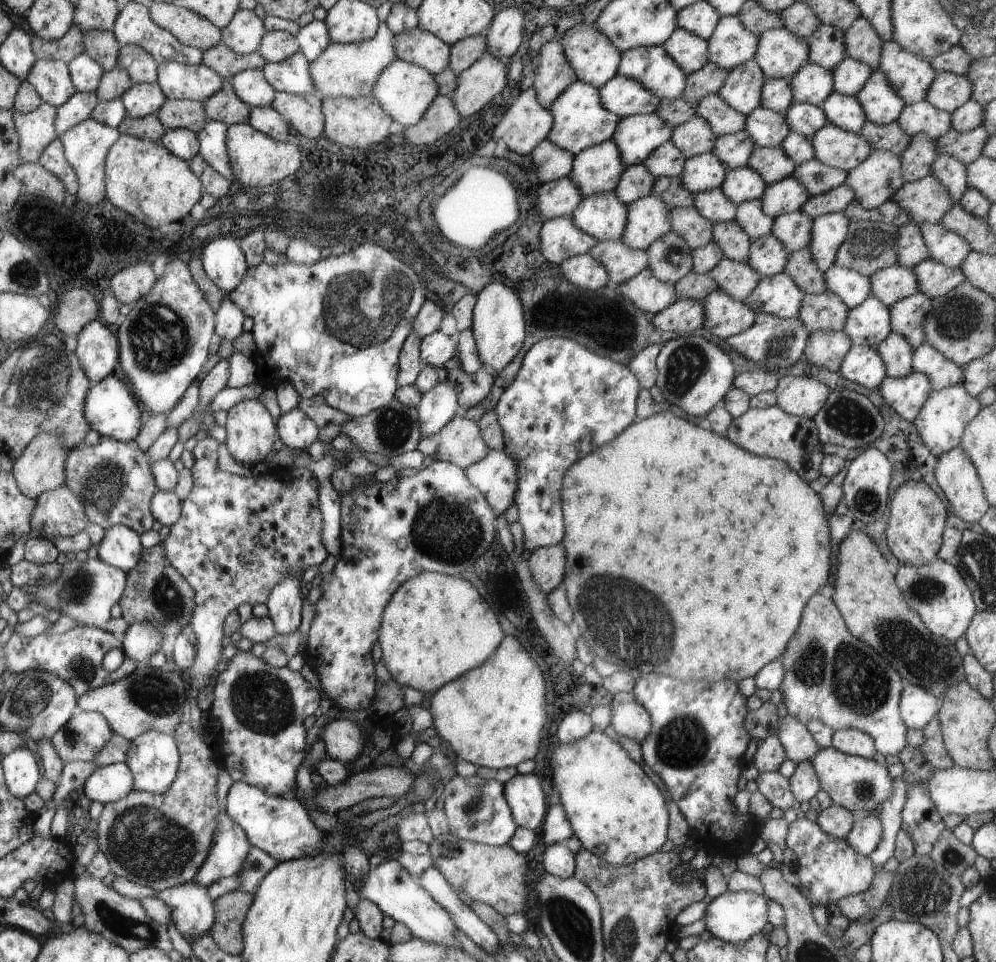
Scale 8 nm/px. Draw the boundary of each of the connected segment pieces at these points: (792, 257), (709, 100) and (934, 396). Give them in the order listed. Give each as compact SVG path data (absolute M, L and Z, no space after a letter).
M808 247L789 253L786 264L783 266L783 271L788 276L791 276L796 286L805 293L819 295L827 290L825 287L824 272L816 266Z
M709 94L699 101L695 114L711 126L717 137L740 132L747 119L745 114L730 108L717 94Z
M958 383L939 391L932 391L926 399L917 417L913 420L917 433L930 452L938 458L949 450L959 446L966 425L980 412L977 397L966 392L964 385Z

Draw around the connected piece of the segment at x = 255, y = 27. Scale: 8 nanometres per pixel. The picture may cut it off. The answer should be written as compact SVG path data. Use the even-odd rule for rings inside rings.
M238 9L230 24L221 28L221 43L226 43L239 55L250 54L258 50L266 33L263 20L254 10Z

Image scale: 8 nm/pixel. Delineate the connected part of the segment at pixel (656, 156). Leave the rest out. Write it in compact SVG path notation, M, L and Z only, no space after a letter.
M670 140L654 149L654 152L645 158L643 163L657 179L662 177L674 178L681 176L685 160L685 156Z

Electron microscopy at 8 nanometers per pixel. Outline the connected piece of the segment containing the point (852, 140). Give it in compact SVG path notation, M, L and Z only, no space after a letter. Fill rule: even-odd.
M830 123L820 128L810 140L814 147L814 159L845 173L874 151L862 135L846 132Z

